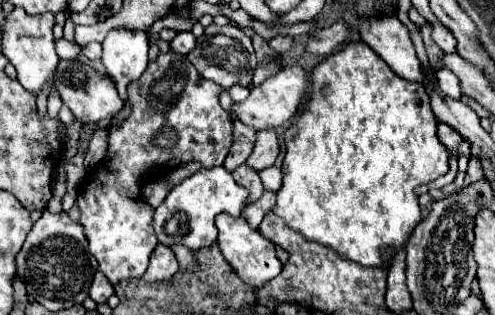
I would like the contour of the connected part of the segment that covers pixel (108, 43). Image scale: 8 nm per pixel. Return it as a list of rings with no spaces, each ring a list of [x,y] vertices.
[[[117,27],[109,31],[101,45],[105,69],[117,81],[117,91],[125,104],[127,85],[139,79],[147,69],[149,37],[145,31],[129,31],[125,27]]]

